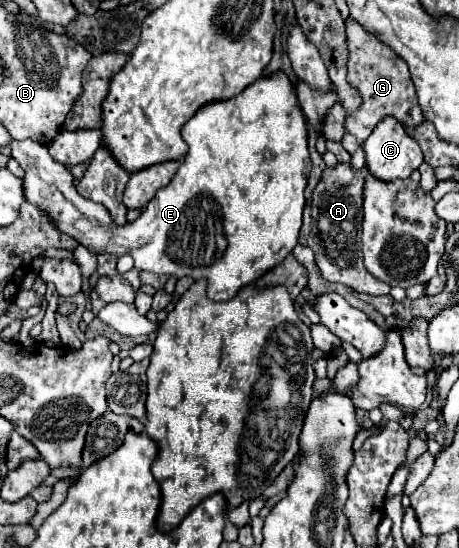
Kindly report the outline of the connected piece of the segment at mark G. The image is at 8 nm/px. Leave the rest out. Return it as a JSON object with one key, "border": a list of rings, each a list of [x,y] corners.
{"border":[[[352,17],[346,19],[346,33],[348,33],[348,49],[350,49],[348,81],[360,91],[364,99],[362,109],[354,113],[354,117],[346,117],[346,131],[356,135],[356,139],[364,143],[366,137],[376,127],[376,123],[386,115],[396,117],[406,129],[416,129],[424,121],[424,117],[418,97],[414,93],[414,83],[406,61],[392,47],[388,47],[384,41],[380,41],[372,31],[364,29]]]}

